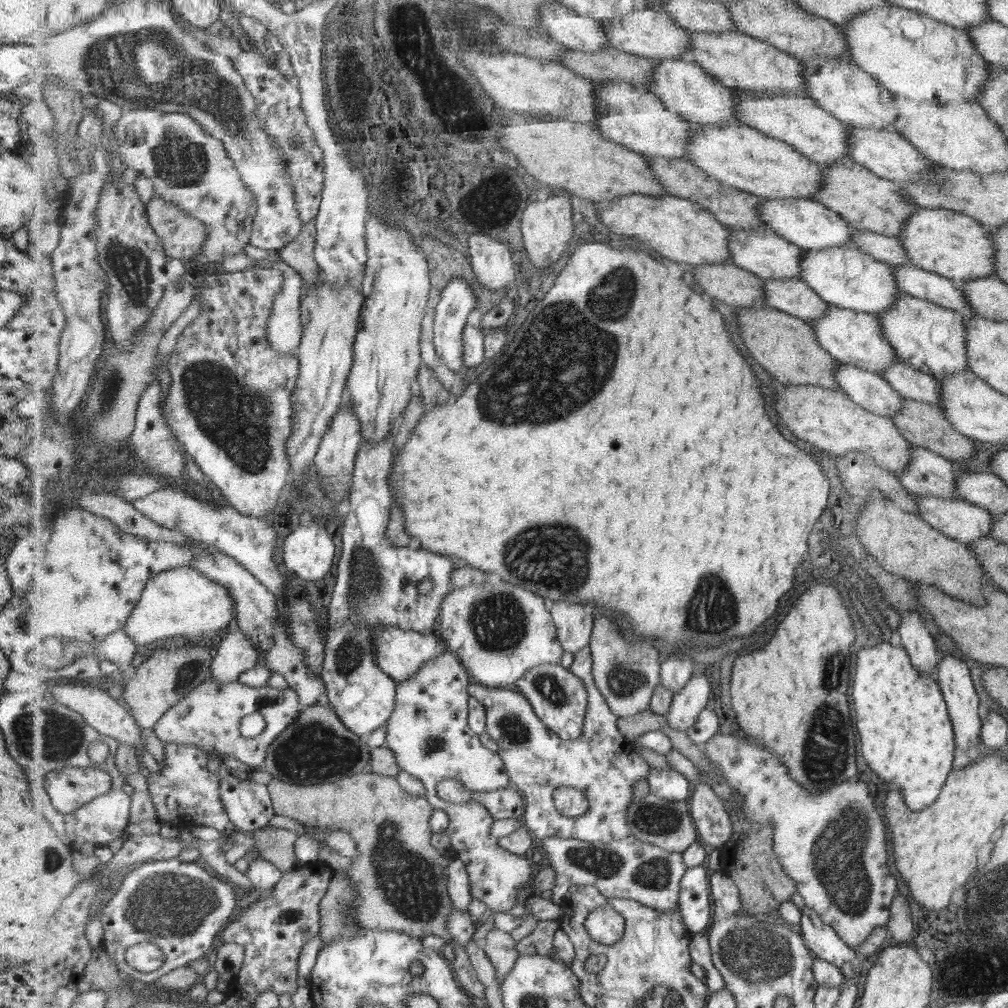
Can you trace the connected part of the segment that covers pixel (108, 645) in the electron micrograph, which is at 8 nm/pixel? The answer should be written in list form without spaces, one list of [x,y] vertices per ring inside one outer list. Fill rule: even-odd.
[[[125,628],[110,634],[105,640],[95,645],[97,654],[102,653],[100,658],[106,658],[116,665],[122,672],[127,672],[133,666],[135,654],[139,650],[137,643],[128,635]]]

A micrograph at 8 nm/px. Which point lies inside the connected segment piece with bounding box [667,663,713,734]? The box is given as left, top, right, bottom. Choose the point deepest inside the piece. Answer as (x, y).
(695, 696)

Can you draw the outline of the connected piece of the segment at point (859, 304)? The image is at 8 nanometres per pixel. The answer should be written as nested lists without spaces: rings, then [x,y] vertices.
[[[834,246],[823,250],[805,250],[802,274],[799,278],[809,283],[817,294],[830,305],[859,310],[876,315],[890,308],[900,294],[893,266],[855,246]]]

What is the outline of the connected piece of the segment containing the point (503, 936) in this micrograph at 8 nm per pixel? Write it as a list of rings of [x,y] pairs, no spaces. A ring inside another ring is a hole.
[[[497,929],[489,931],[484,938],[483,947],[497,969],[501,984],[511,974],[521,955],[517,943],[511,934]]]

